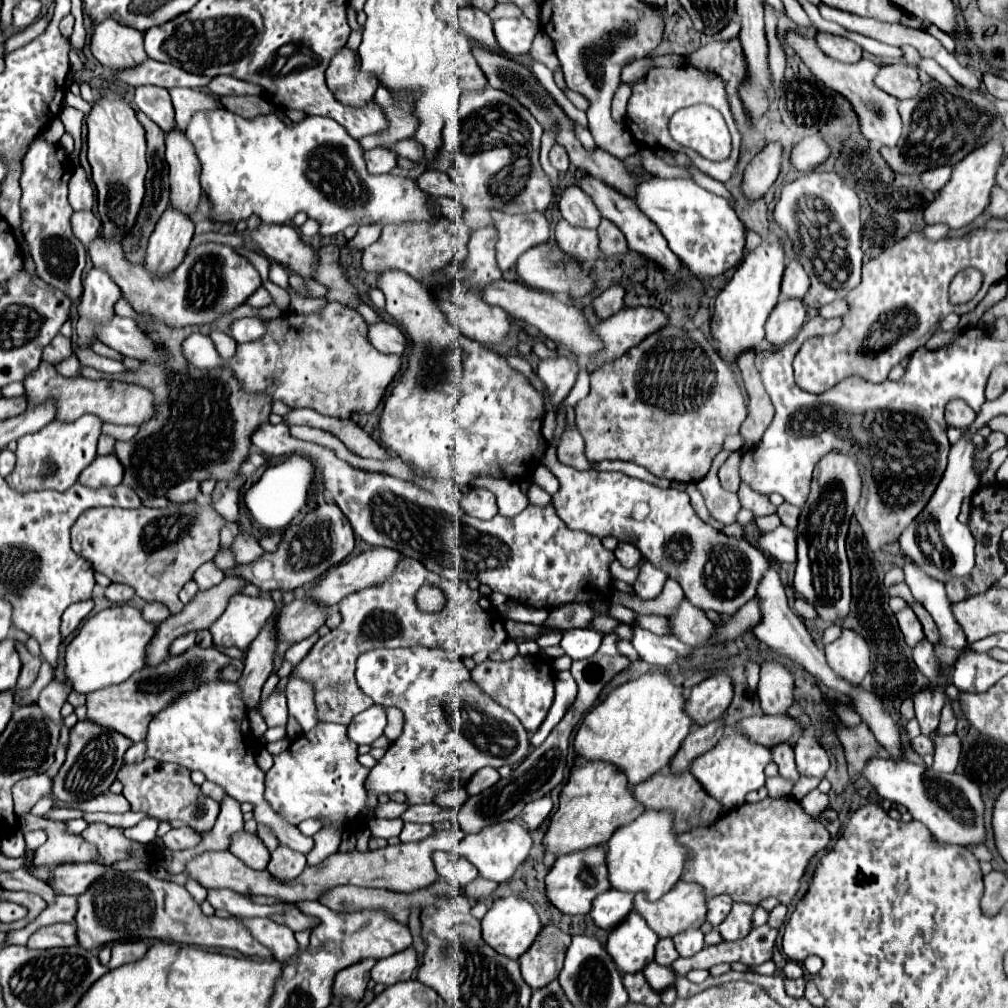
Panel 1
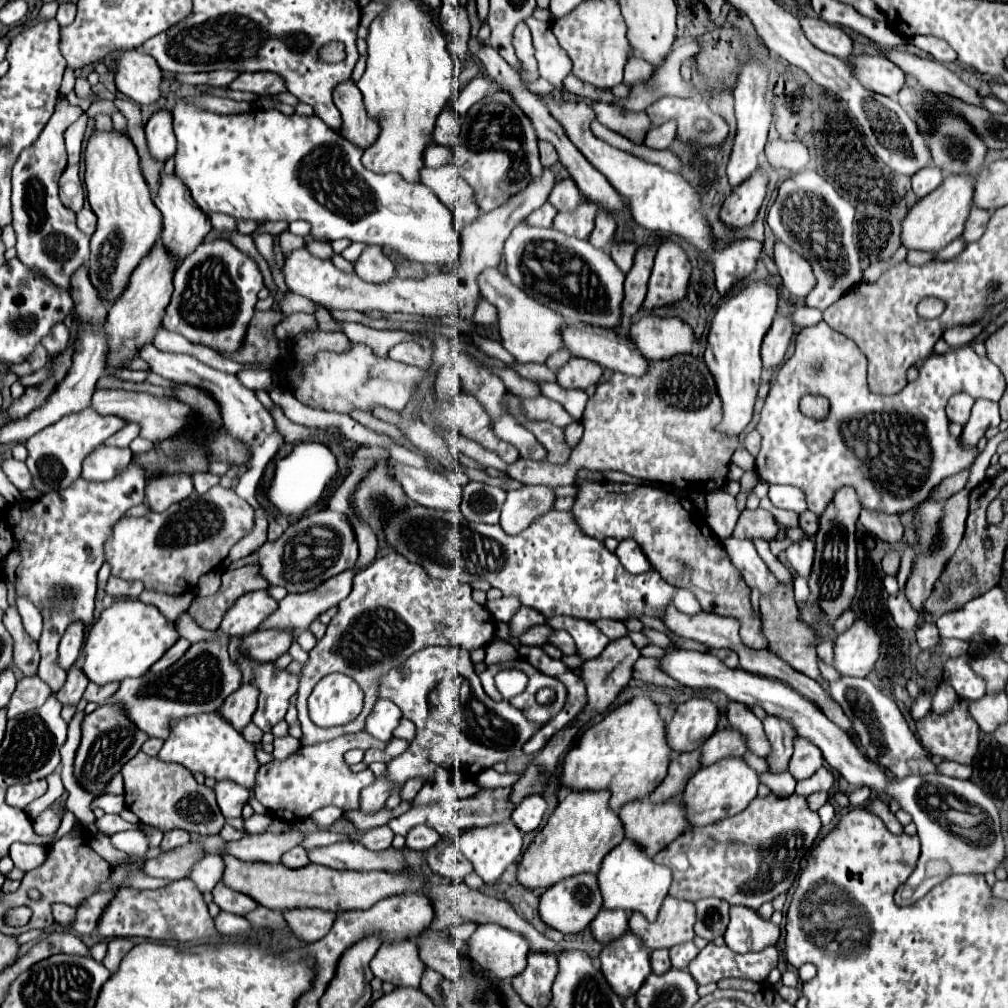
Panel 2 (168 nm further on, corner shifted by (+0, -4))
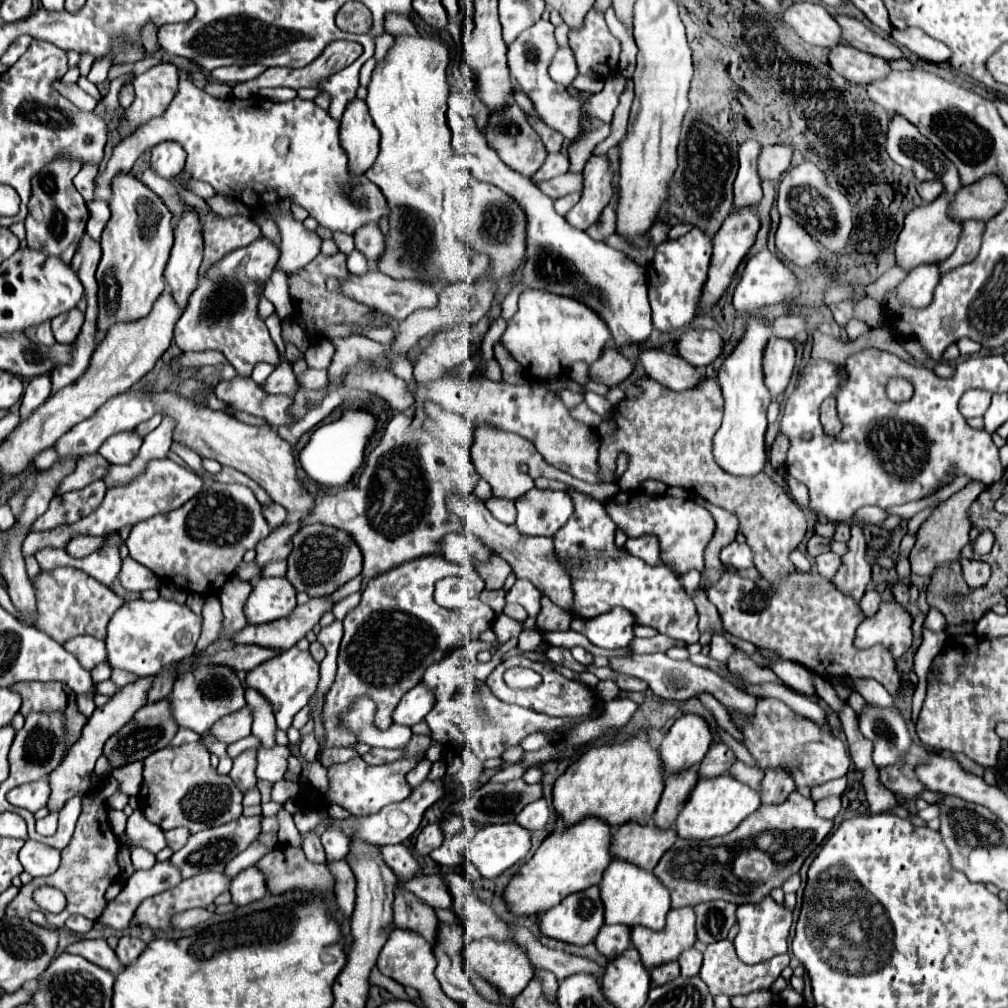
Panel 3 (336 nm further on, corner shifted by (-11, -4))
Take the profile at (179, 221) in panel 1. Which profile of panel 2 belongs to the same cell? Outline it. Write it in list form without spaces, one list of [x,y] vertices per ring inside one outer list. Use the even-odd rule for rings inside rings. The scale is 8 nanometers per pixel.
[[[157,243],[131,275],[129,287],[109,307],[107,339],[111,339],[111,355],[107,355],[107,367],[127,367],[127,363],[135,359],[137,347],[143,347],[143,343],[153,343],[153,337],[161,329],[161,319],[173,293],[173,273],[177,269],[177,265],[167,255],[169,253],[165,247]]]

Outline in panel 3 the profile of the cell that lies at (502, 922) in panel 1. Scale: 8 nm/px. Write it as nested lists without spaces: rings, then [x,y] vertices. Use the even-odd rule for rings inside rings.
[[[484,937],[478,941],[468,941],[464,947],[464,959],[466,959],[466,967],[474,973],[480,973],[488,983],[498,985],[498,989],[508,995],[508,997],[516,997],[526,985],[528,981],[534,977],[534,965],[530,963],[530,957],[516,945],[510,941],[500,941],[500,939],[492,939],[492,937]]]

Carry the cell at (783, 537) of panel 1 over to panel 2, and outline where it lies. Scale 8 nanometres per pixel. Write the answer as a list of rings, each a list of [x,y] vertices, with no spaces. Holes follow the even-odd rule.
[[[799,541],[791,547],[787,547],[785,557],[787,557],[789,567],[797,575],[807,577],[811,573],[811,559],[815,557],[815,545],[813,545],[813,541]]]

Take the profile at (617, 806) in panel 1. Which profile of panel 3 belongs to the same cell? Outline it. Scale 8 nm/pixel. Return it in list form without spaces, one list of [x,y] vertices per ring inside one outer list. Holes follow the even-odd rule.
[[[586,817],[574,825],[562,827],[548,835],[532,859],[520,867],[504,891],[504,899],[516,915],[542,915],[566,895],[598,885],[612,861],[614,827],[598,817]]]

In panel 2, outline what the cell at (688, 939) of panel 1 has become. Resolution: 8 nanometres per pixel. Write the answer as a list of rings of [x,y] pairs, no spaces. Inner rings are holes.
[[[687,941],[687,943],[683,943],[683,945],[673,947],[669,953],[671,953],[671,965],[673,965],[675,969],[687,969],[689,963],[691,963],[691,961],[695,959],[695,955],[699,953],[699,949],[693,945],[693,941]]]

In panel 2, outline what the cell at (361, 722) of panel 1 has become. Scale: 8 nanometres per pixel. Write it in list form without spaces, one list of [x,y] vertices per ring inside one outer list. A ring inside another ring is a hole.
[[[379,699],[371,715],[367,717],[365,731],[381,741],[387,741],[393,737],[393,729],[399,725],[399,721],[401,709],[395,703],[391,703],[391,699]]]

